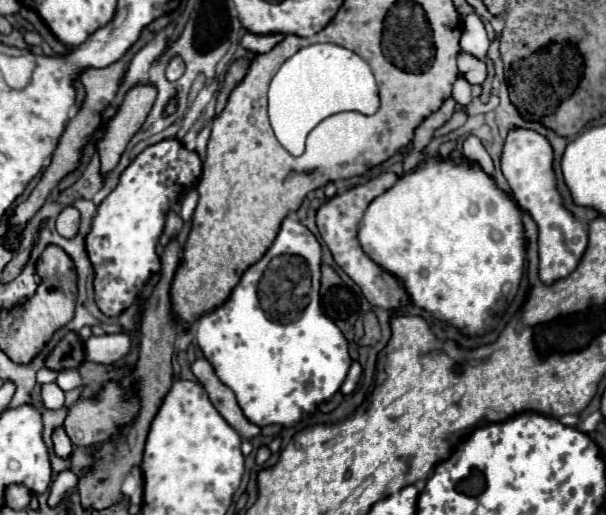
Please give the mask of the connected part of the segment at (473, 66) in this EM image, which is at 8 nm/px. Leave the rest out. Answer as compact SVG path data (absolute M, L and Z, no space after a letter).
M459 54L459 70L471 84L483 84L487 78L487 66L485 62L469 56L469 54Z

